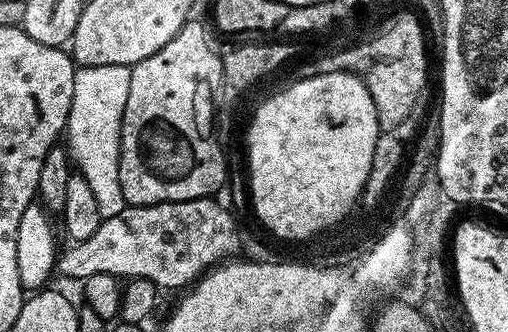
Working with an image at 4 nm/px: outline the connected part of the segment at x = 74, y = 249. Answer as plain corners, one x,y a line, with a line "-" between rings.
214,197
190,199
176,203
154,203
144,207
125,206
121,213
103,219
97,232
85,241
64,246
57,260
58,274
67,279
82,281
96,273
109,273
119,279
147,279
160,290
186,288
202,278
212,267
236,256
240,252
239,227
235,225
234,214
217,205

